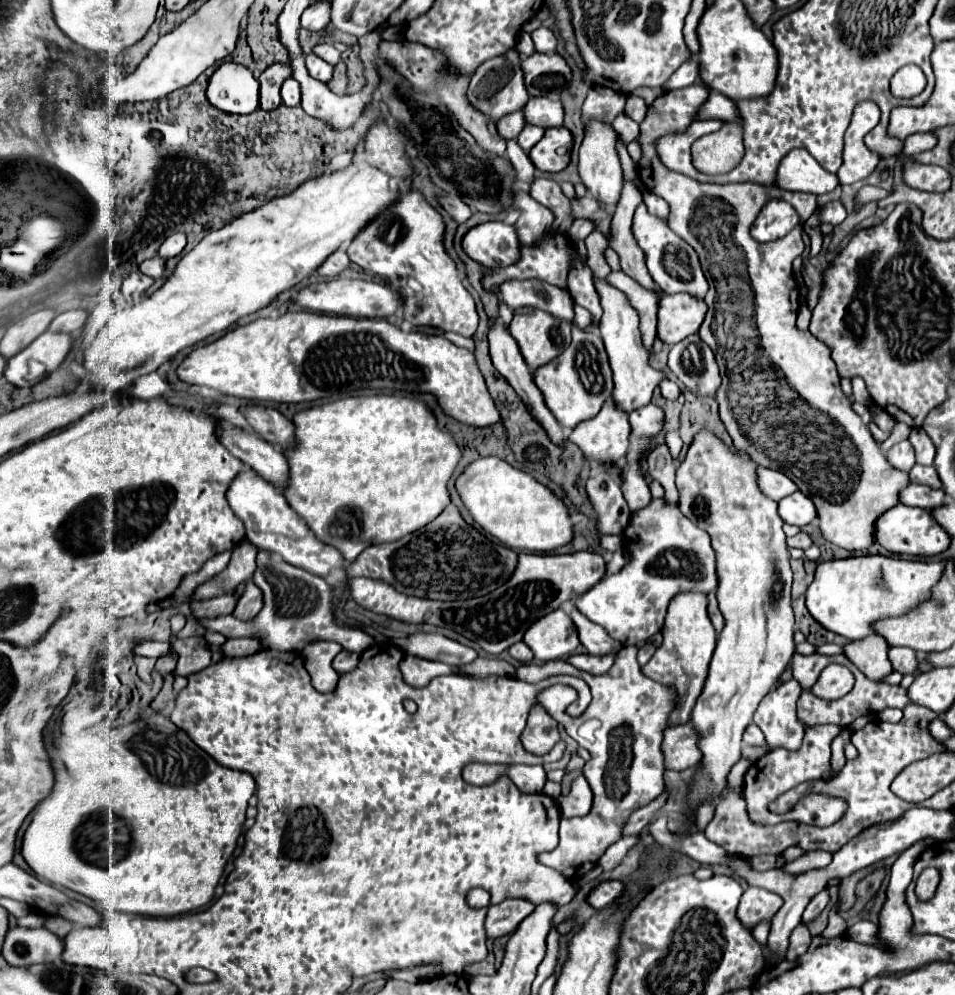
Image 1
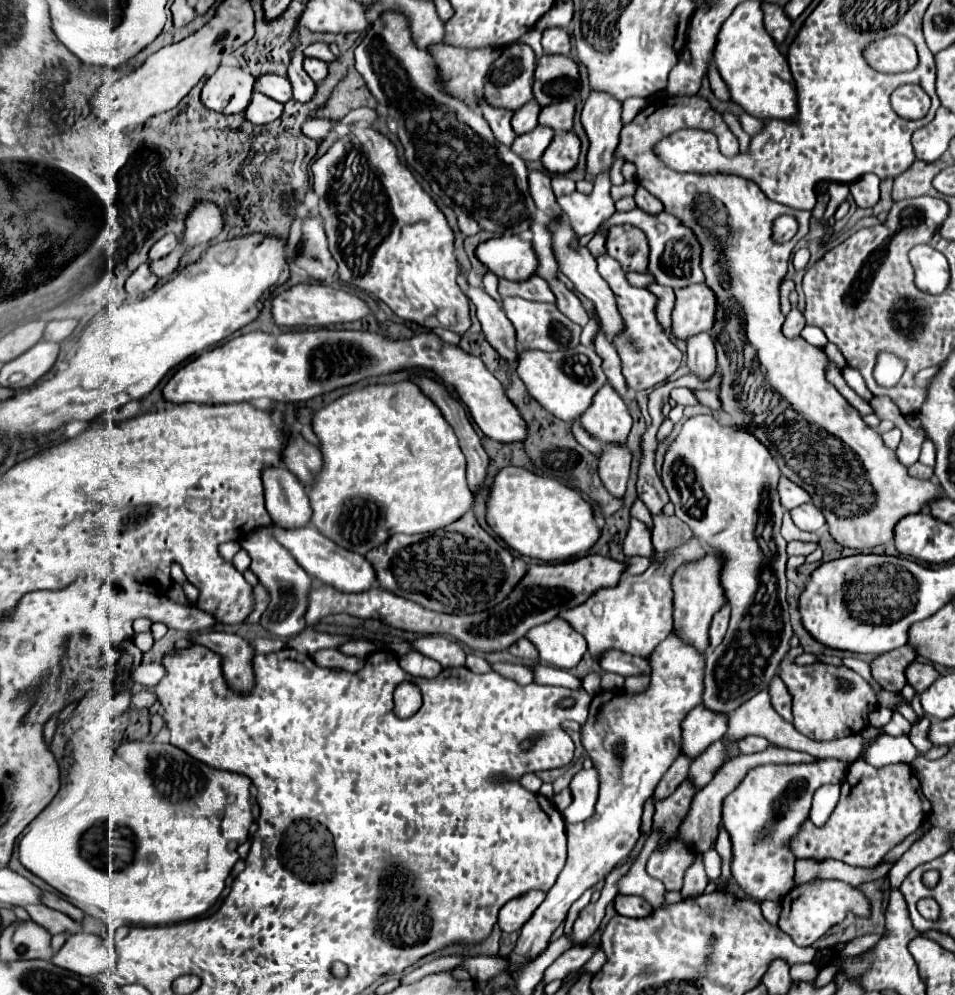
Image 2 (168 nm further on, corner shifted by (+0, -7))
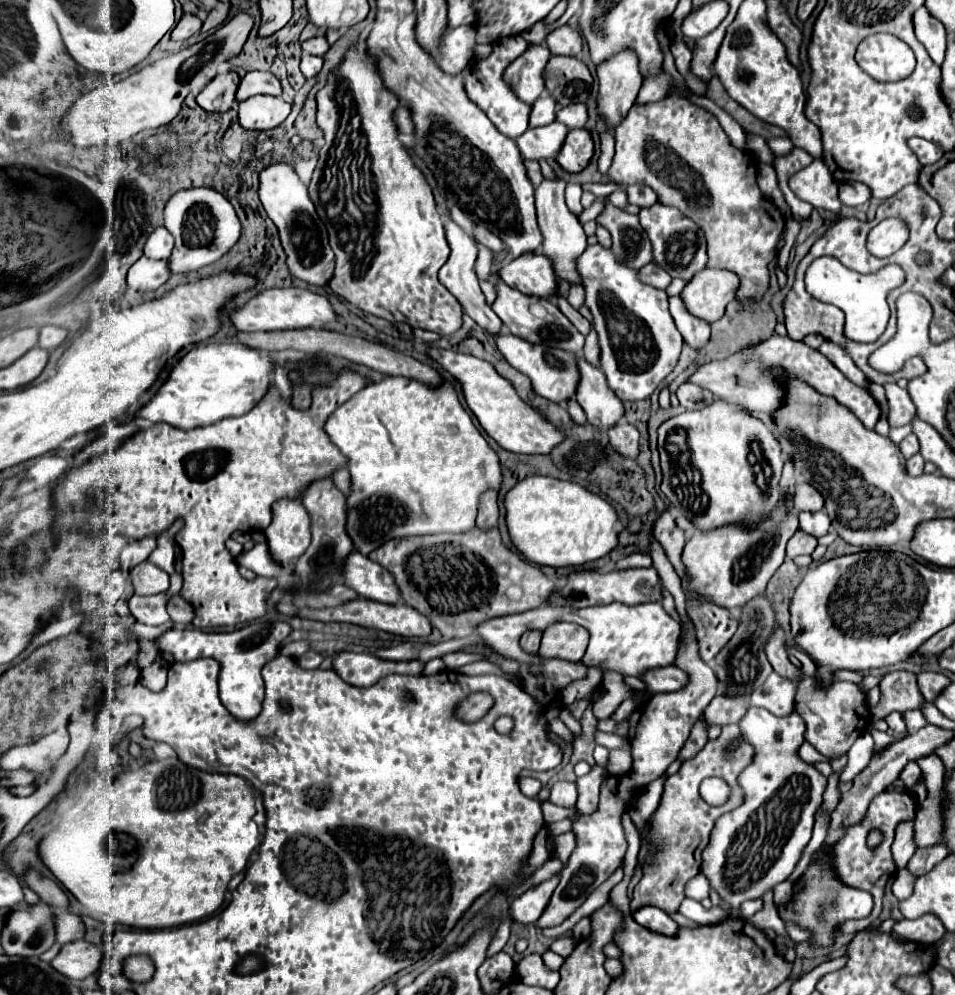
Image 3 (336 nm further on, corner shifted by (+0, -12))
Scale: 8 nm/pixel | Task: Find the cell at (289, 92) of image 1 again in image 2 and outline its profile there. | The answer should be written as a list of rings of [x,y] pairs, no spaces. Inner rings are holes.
[[[265,74],[263,78],[259,78],[255,82],[255,90],[263,92],[265,96],[277,100],[277,102],[289,102],[293,98],[291,94],[291,84],[287,82],[287,78],[283,76],[275,76],[275,74]]]

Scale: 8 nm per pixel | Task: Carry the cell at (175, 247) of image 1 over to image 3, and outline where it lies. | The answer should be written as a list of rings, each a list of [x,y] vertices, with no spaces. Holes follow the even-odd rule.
[[[157,227],[147,239],[143,247],[143,255],[151,259],[167,259],[171,255],[171,249],[173,249],[171,233],[165,227]]]

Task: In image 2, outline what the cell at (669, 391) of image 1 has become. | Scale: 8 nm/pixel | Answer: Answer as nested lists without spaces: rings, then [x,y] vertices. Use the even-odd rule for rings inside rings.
[[[673,388],[673,390],[671,390],[671,398],[673,398],[677,404],[681,404],[681,406],[697,404],[697,400],[695,400],[695,396],[691,394],[689,388]]]

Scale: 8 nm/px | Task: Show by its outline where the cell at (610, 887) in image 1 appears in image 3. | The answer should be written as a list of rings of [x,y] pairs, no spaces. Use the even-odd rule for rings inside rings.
[[[641,907],[633,913],[633,919],[639,925],[647,927],[649,931],[655,931],[655,933],[661,933],[667,937],[677,935],[677,931],[679,931],[679,925],[665,911],[657,909],[657,907]]]

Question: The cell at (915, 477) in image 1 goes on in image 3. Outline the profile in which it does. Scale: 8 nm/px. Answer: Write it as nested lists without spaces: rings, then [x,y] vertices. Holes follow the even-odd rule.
[[[917,453],[917,455],[913,455],[911,459],[907,459],[907,473],[909,475],[913,475],[913,477],[917,477],[917,475],[921,475],[923,473],[923,457]]]

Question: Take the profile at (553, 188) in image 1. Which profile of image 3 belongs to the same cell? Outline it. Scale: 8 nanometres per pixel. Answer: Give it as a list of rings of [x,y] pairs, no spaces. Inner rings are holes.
[[[525,159],[523,163],[525,163],[525,169],[527,169],[527,177],[529,177],[531,183],[537,187],[537,185],[543,181],[543,175],[541,175],[541,167],[539,167],[539,163],[537,163],[537,161],[529,161],[529,159]]]

